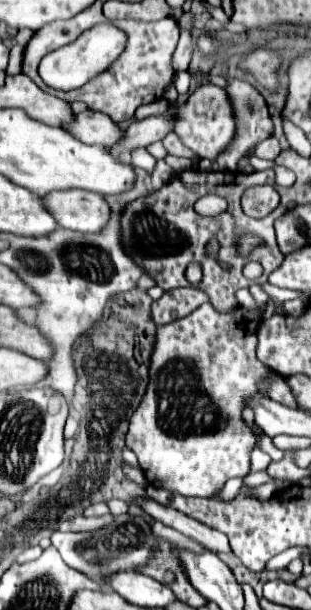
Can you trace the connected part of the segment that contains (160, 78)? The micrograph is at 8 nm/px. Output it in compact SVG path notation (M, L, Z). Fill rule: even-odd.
M165 17L157 22L123 19L116 21L116 26L127 35L127 47L123 53L107 67L107 71L93 77L87 85L63 93L61 97L67 101L83 101L87 107L93 107L93 111L105 113L115 123L121 123L131 119L139 105L161 99L165 89L173 83L175 69L171 59L179 41L179 25L173 17Z

